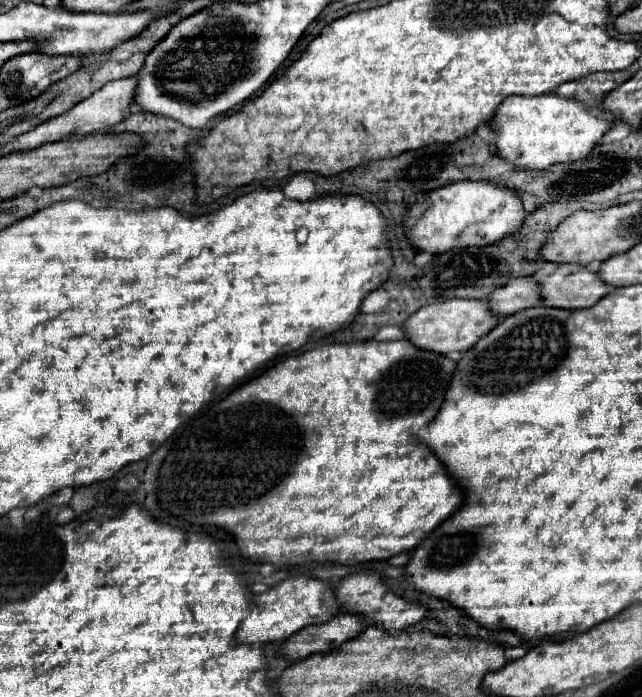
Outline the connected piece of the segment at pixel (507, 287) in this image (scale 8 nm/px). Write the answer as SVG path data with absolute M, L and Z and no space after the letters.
M531 277L509 279L503 287L497 287L493 293L489 293L487 301L489 301L489 309L493 309L497 317L507 317L521 309L541 305L539 287Z

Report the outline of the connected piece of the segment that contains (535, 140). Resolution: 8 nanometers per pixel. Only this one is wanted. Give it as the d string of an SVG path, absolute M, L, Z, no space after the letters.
M551 93L535 97L507 97L491 119L491 129L497 133L497 139L493 141L495 153L513 163L515 169L547 169L555 163L585 159L609 127L611 121L591 115L583 103Z

